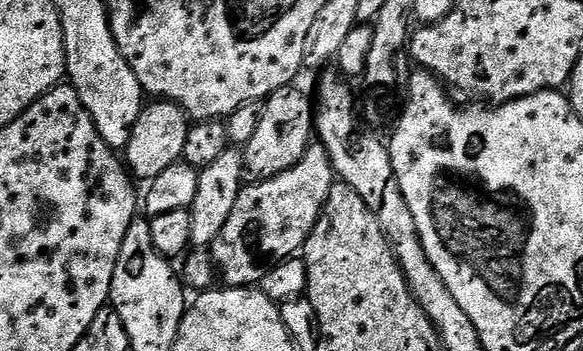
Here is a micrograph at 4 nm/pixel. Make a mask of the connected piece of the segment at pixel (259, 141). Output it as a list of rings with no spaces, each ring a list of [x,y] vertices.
[[[292,84],[285,88],[277,88],[277,92],[270,94],[262,103],[257,120],[257,132],[253,132],[253,140],[249,140],[243,150],[243,169],[252,179],[272,178],[304,161],[302,158],[307,154],[307,145],[310,144],[311,138],[313,142],[313,102],[312,99],[310,102],[297,87],[298,85]]]

